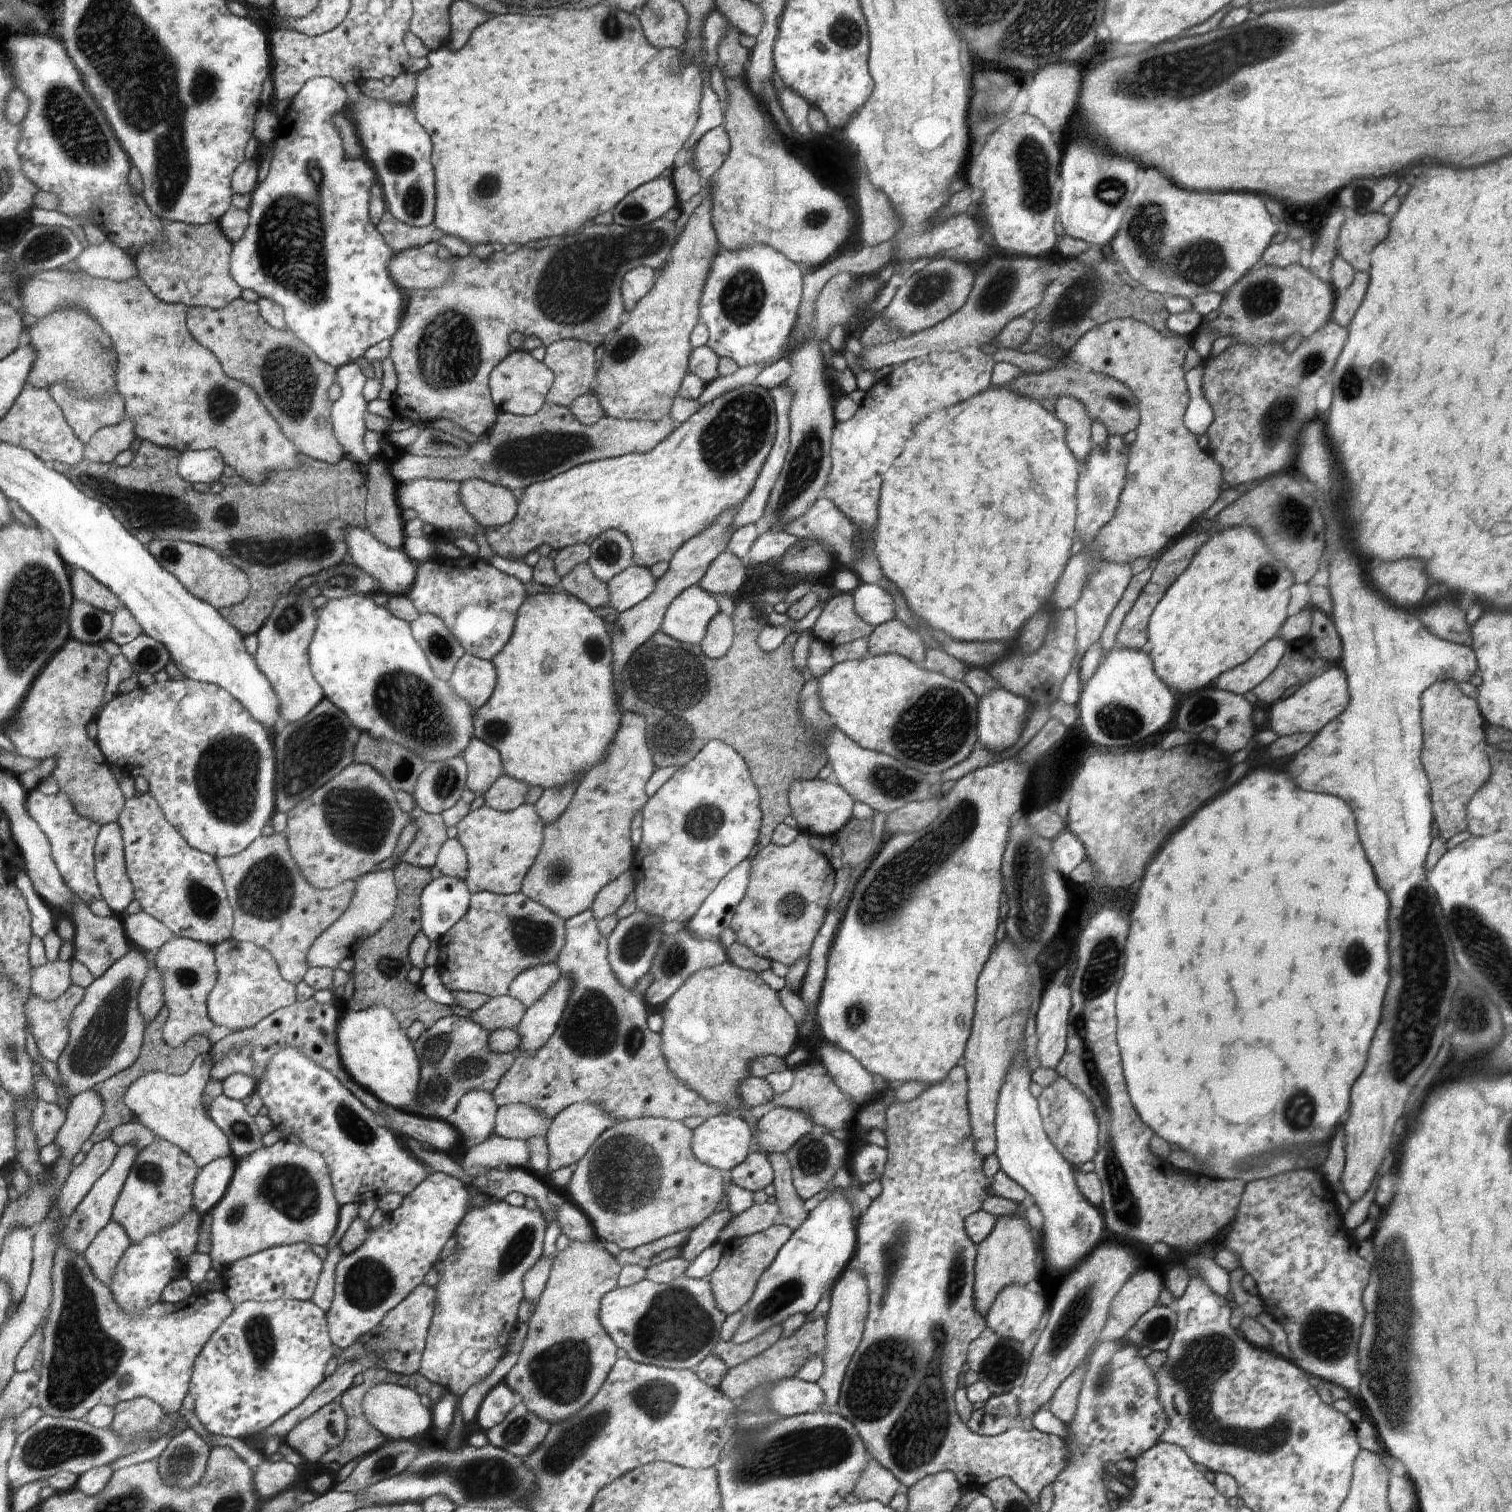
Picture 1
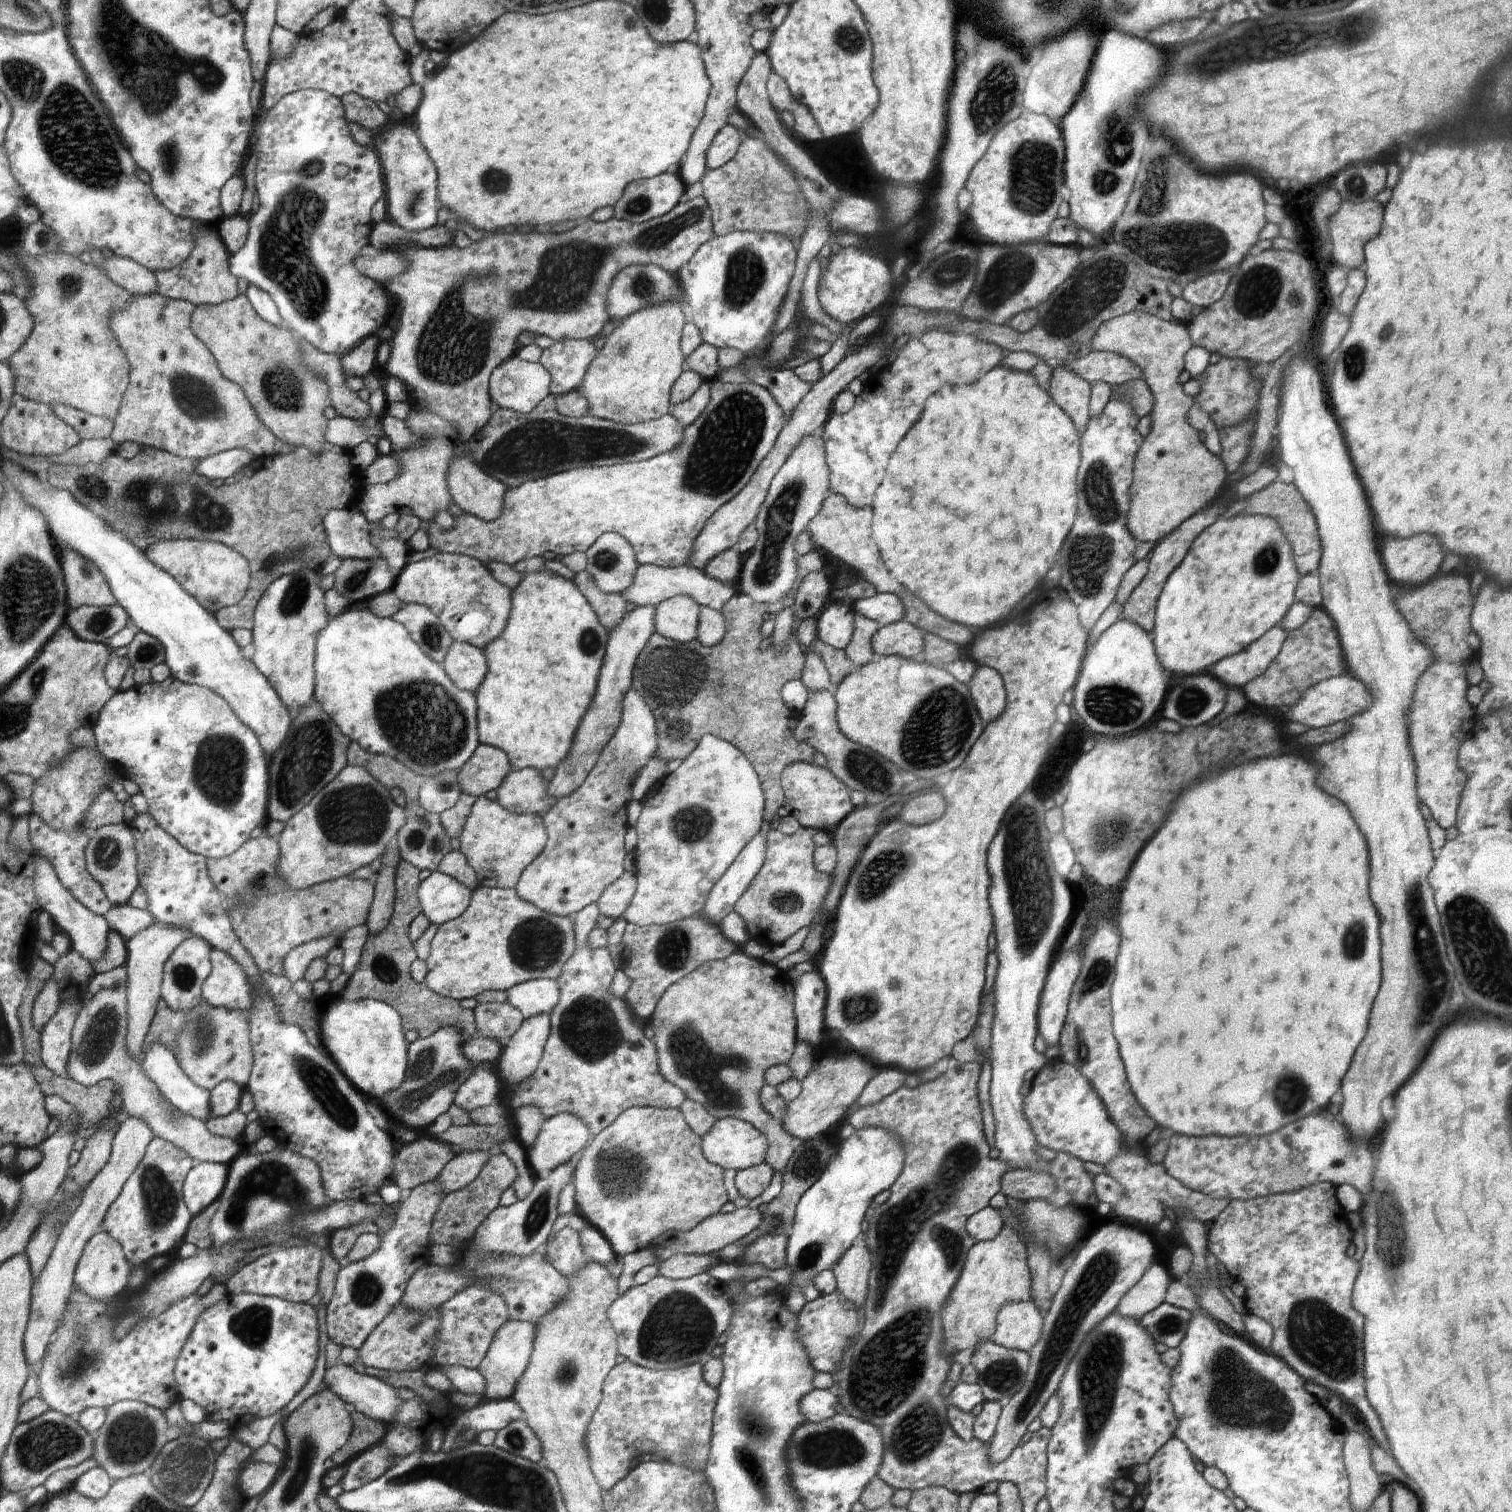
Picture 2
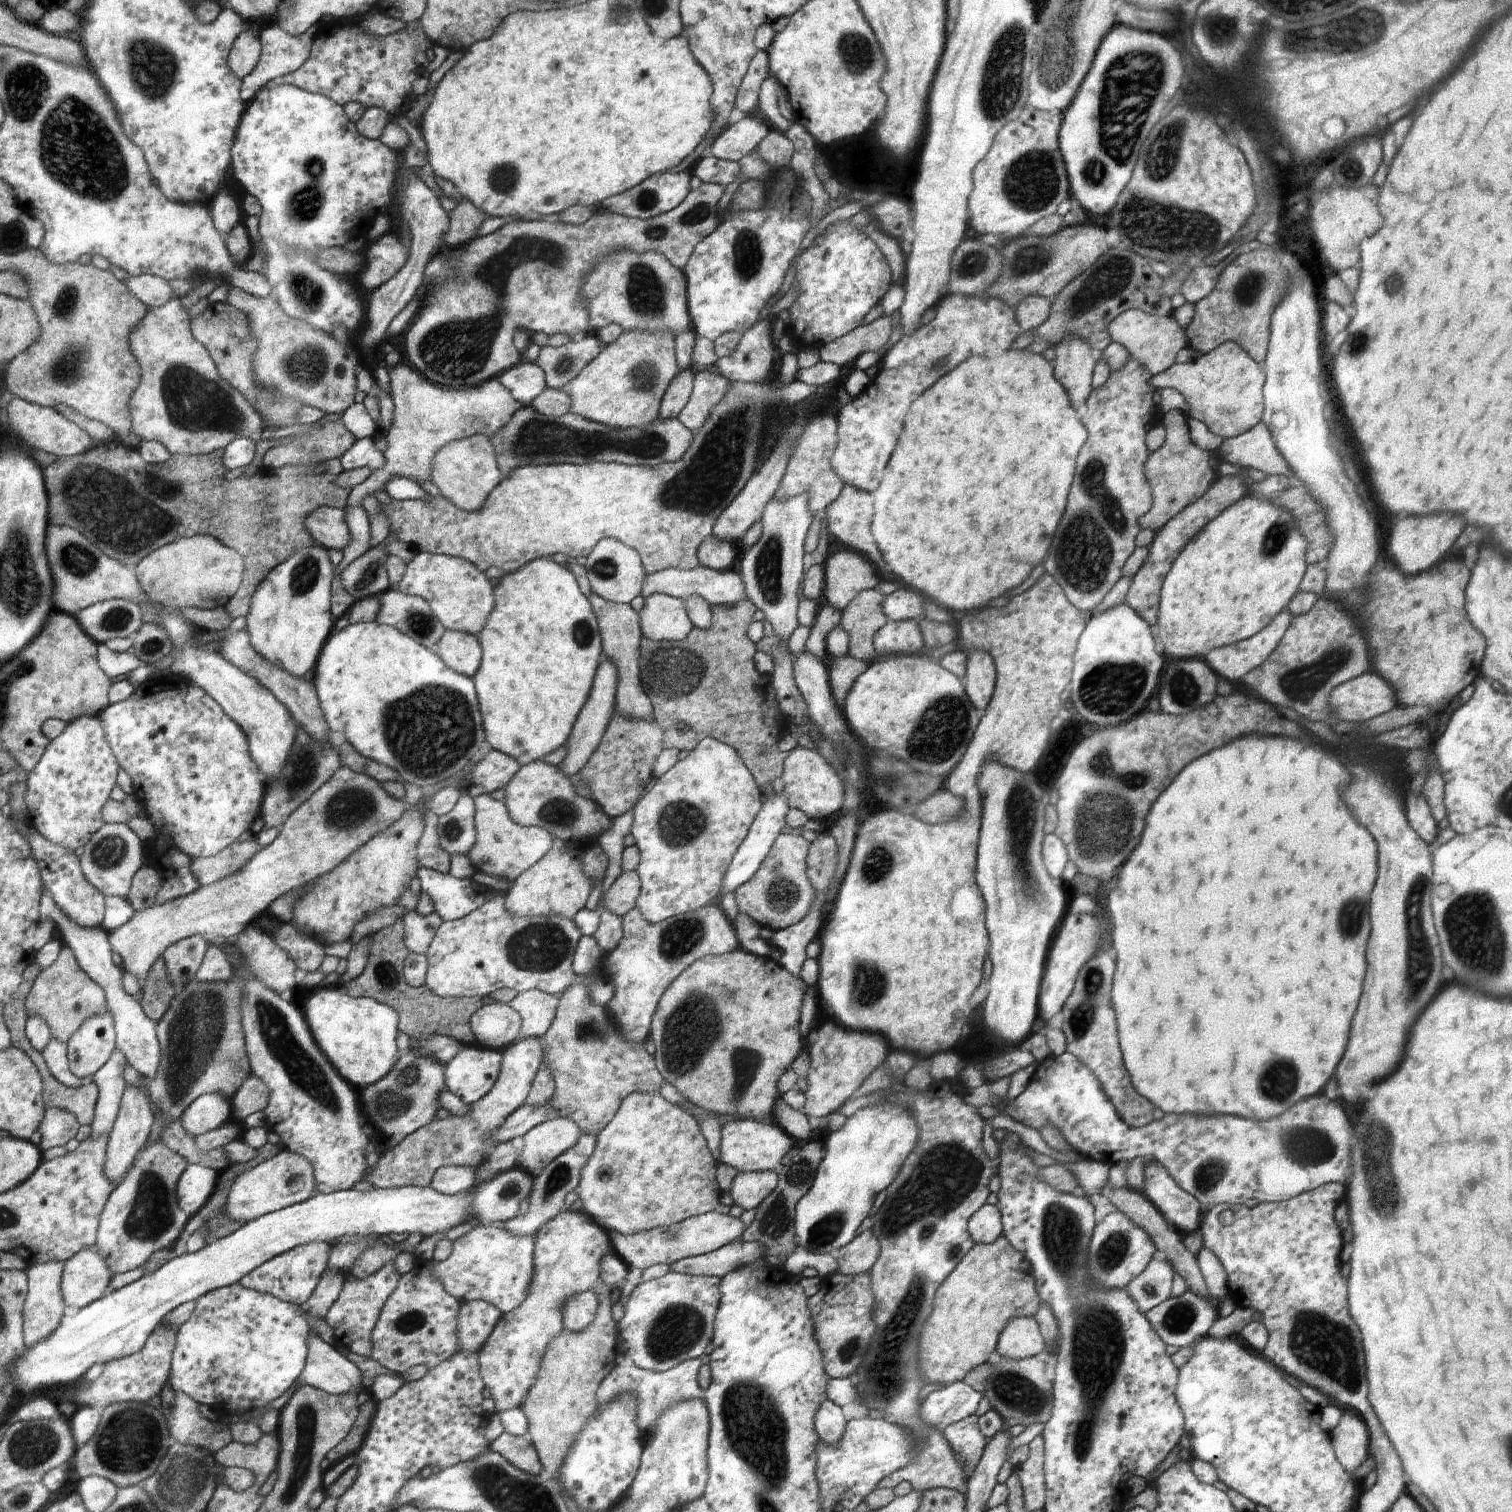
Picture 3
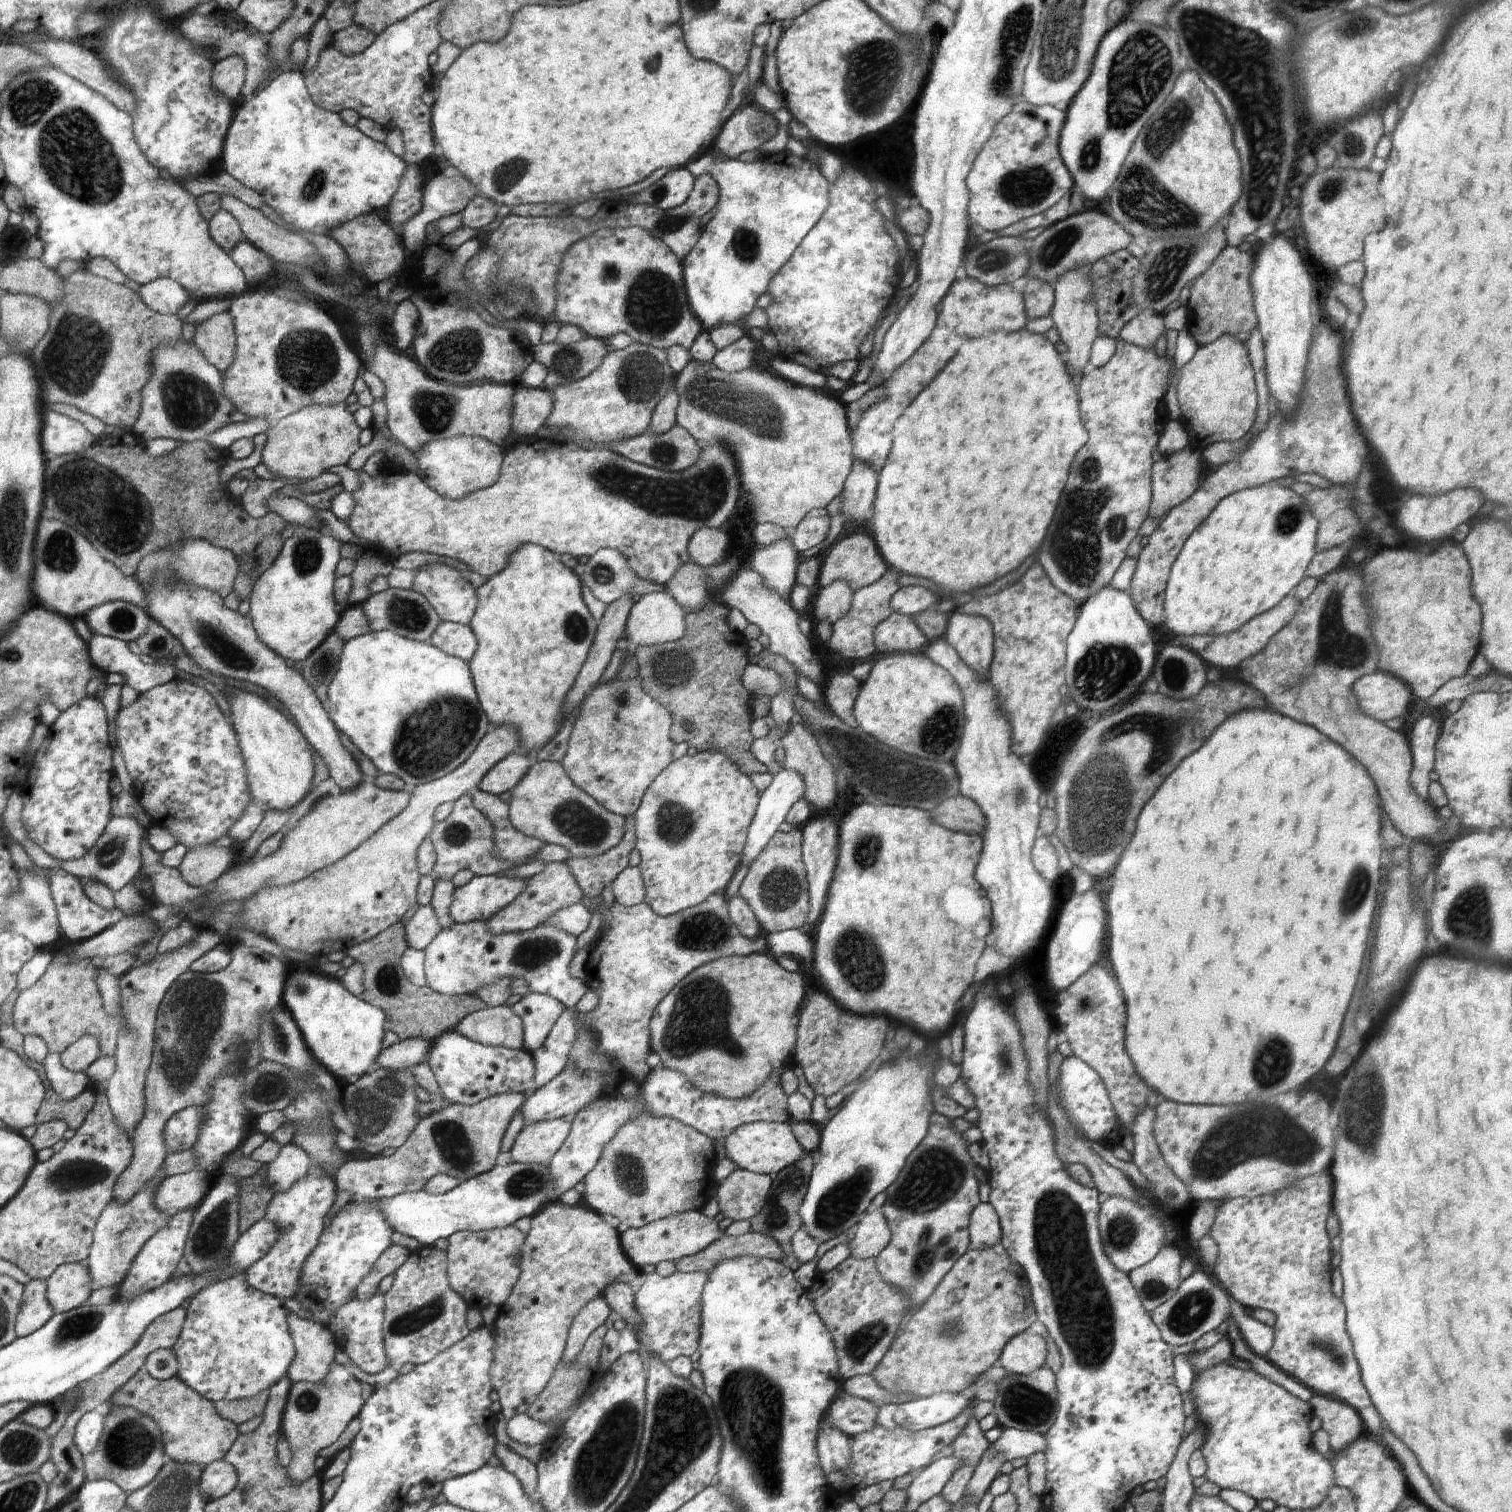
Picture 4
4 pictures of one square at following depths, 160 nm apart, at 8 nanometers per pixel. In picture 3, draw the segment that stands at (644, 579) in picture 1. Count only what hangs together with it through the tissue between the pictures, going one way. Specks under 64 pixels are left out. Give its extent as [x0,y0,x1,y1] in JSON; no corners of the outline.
[641,565,748,605]

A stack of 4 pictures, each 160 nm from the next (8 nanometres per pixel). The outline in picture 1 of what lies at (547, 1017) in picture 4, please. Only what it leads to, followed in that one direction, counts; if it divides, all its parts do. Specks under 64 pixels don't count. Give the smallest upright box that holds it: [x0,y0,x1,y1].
[509,963,561,1009]

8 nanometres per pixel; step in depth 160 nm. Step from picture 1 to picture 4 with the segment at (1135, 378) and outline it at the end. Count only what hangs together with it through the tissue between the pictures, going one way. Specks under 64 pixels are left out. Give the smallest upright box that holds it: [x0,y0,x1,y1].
[1118,312,1206,518]

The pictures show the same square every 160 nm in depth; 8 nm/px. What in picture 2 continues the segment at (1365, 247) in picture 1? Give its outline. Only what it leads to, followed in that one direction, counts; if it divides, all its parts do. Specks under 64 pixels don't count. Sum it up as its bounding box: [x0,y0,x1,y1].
[1328,200,1384,269]

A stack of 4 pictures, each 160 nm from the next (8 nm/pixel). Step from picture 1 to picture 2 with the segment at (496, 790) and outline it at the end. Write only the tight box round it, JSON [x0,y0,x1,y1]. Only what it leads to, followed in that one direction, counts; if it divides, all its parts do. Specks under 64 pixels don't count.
[496,768,557,817]

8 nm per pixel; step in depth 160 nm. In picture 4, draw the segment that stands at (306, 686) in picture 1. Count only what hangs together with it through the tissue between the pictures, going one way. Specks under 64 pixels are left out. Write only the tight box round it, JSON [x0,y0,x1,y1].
[250,526,341,666]

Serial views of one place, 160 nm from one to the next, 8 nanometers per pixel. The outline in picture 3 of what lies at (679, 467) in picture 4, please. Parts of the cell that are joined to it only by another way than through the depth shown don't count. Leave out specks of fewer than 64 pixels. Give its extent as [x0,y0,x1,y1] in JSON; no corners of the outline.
[488,369,695,478]

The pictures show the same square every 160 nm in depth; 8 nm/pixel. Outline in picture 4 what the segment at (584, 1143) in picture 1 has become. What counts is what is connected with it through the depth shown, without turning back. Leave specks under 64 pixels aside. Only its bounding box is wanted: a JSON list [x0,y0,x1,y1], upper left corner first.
[510,1118,572,1166]

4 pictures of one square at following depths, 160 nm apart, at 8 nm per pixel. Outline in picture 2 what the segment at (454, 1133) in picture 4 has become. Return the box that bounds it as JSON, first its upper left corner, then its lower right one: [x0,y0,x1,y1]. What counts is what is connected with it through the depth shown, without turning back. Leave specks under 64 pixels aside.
[394,1014,552,1193]

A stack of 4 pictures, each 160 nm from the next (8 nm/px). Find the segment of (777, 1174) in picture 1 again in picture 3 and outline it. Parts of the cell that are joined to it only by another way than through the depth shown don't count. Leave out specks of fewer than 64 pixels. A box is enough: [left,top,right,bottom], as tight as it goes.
[654,949,806,1123]

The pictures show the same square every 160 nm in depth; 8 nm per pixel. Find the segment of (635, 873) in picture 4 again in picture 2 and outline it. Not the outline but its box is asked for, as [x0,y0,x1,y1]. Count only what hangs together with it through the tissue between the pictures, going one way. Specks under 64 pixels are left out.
[596,871,637,919]

